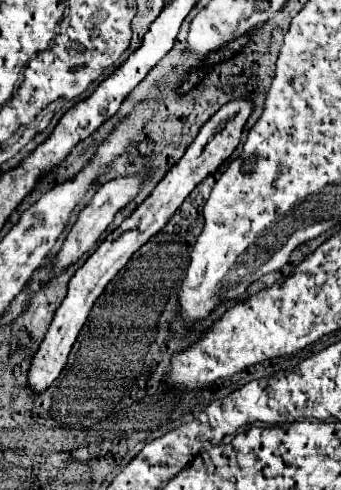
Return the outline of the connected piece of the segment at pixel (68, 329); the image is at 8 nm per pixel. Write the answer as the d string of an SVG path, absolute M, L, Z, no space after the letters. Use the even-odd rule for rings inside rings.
M234 99L234 101L226 103L224 107L220 107L200 129L198 137L188 147L184 157L176 165L172 165L170 171L166 173L166 177L156 185L156 189L150 193L150 197L146 197L146 201L142 205L138 205L138 209L128 219L124 219L124 223L116 231L112 231L106 237L106 241L102 241L94 249L94 253L88 257L88 261L76 271L76 275L72 277L72 281L68 285L68 295L66 295L64 303L58 307L42 345L38 347L38 351L32 359L32 365L28 371L28 389L34 395L44 393L54 383L54 379L60 375L60 371L66 367L68 353L70 353L94 301L100 297L104 287L114 279L114 275L128 263L132 253L138 251L152 235L156 235L170 221L170 217L182 205L182 201L190 195L190 191L200 181L204 181L208 175L212 175L232 155L232 151L240 143L242 129L252 111L254 111L252 99Z

